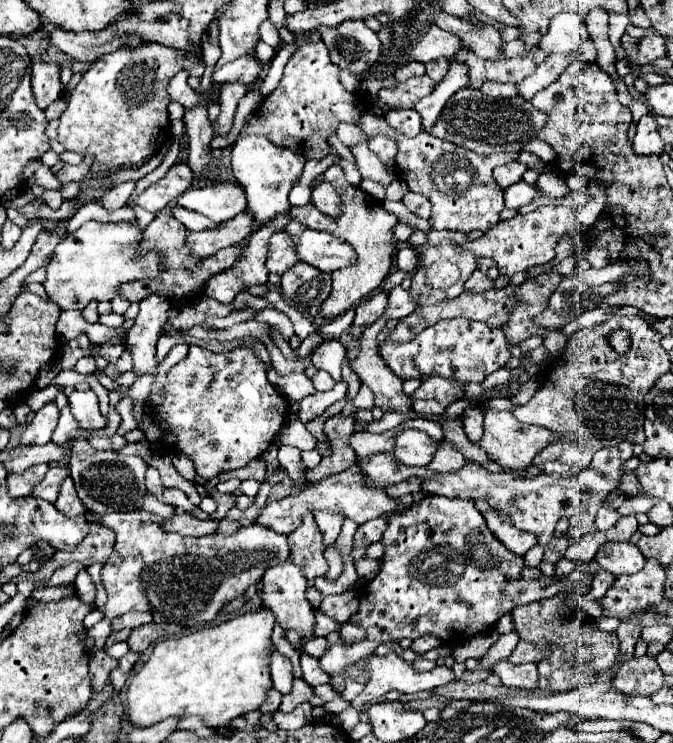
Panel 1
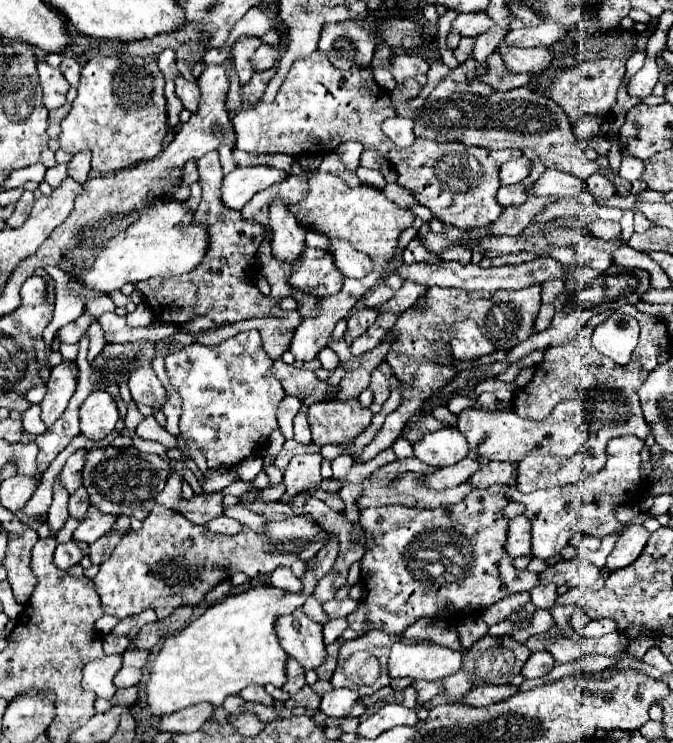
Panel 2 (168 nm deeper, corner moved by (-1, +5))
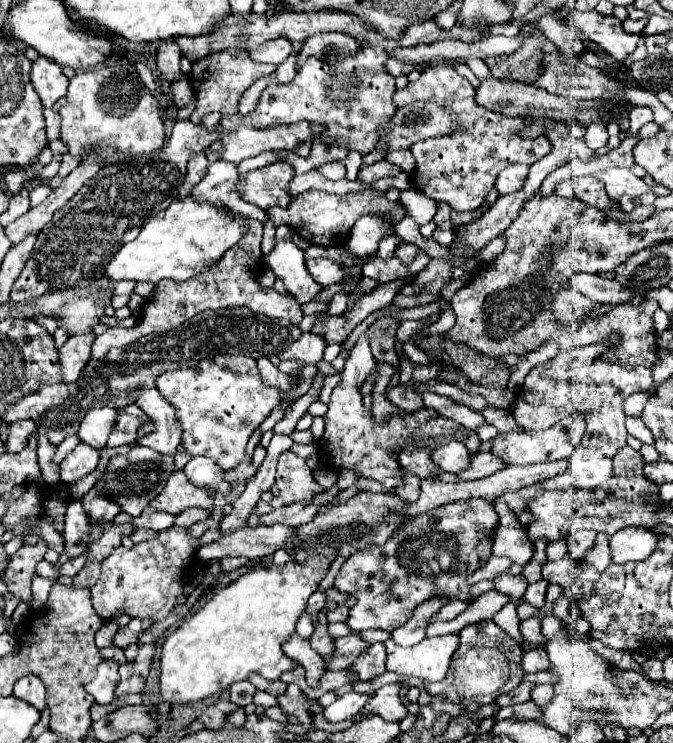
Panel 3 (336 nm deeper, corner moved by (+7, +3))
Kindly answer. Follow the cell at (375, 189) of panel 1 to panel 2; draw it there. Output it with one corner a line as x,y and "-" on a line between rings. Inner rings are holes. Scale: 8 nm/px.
387,184
385,188
383,188
383,194
391,200
391,202
397,202
397,206
411,206
413,202
415,202
415,198
413,198
413,194
409,192
409,190
405,190
405,188
401,188
401,186
397,186
397,184

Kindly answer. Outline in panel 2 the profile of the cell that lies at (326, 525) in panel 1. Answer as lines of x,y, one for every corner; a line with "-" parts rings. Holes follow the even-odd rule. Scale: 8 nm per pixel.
331,534
329,542
317,552
317,560
319,566
313,570
307,570
303,580
303,592
301,594
283,594
281,590
273,588
273,586
259,586
253,588
249,592
237,594
237,596
229,596
223,602
211,606
203,616
199,616
197,620
193,620
189,626
183,628
177,634
171,634
165,638
161,652
157,654
153,668
149,672
149,680
147,680
147,708
151,710
151,714
163,716
163,714
171,714
177,710
183,710
187,706
199,704
199,702
209,702
211,706
219,708
223,706
223,700
227,696
239,694
243,688
255,684
255,686
267,686
273,684
275,688
281,688
285,684
285,660
287,654
281,648
277,636
275,636
275,620
281,614
289,614
295,608
303,606
303,602
307,600
307,596
313,594
317,582
321,580
321,576
325,572
331,570
331,566
335,564
339,554
339,544
337,544
337,536

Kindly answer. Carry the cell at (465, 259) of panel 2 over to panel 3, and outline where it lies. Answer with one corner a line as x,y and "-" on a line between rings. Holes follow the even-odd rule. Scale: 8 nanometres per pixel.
443,224
443,226
437,226
435,232
433,232
433,238
435,242
443,244
443,246
451,246
453,238
455,238
455,230
449,226
449,224

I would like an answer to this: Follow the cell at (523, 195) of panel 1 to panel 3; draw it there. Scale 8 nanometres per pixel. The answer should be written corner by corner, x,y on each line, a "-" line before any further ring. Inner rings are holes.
571,178
563,184
557,186
555,190
559,196
563,198
571,198
571,200
581,200
587,206
593,206
597,210
617,210
623,212
619,202
609,198
609,194
605,192
605,184
597,178

